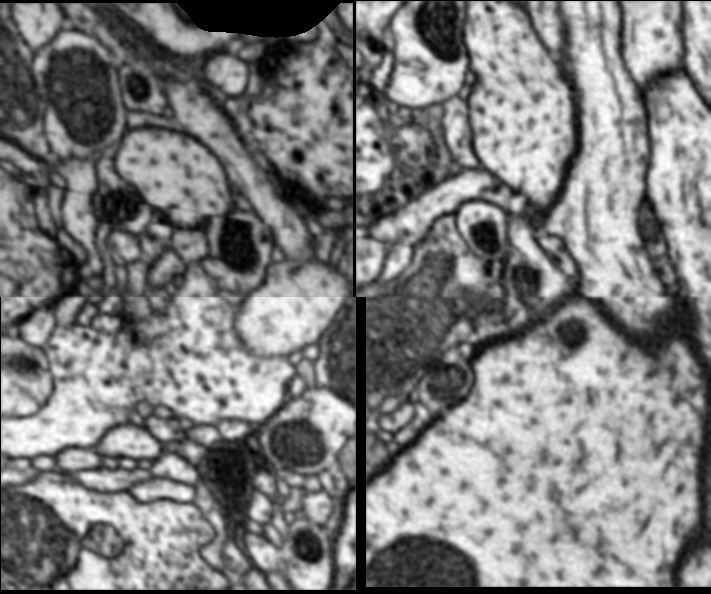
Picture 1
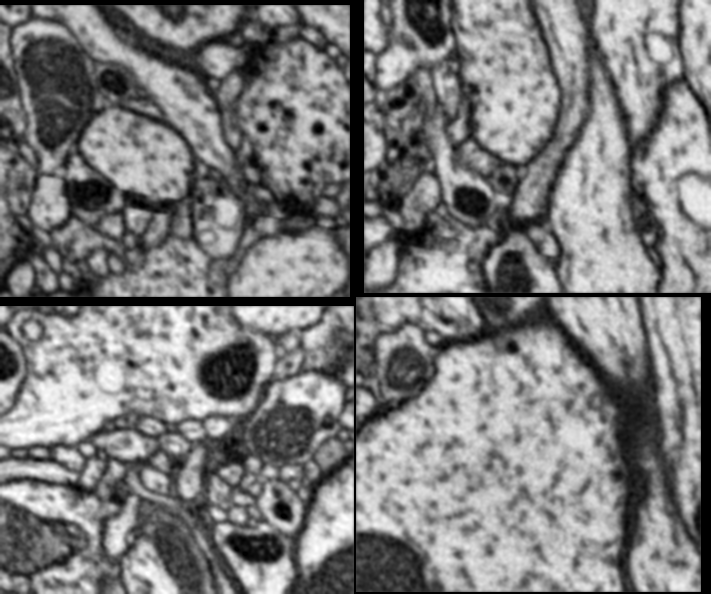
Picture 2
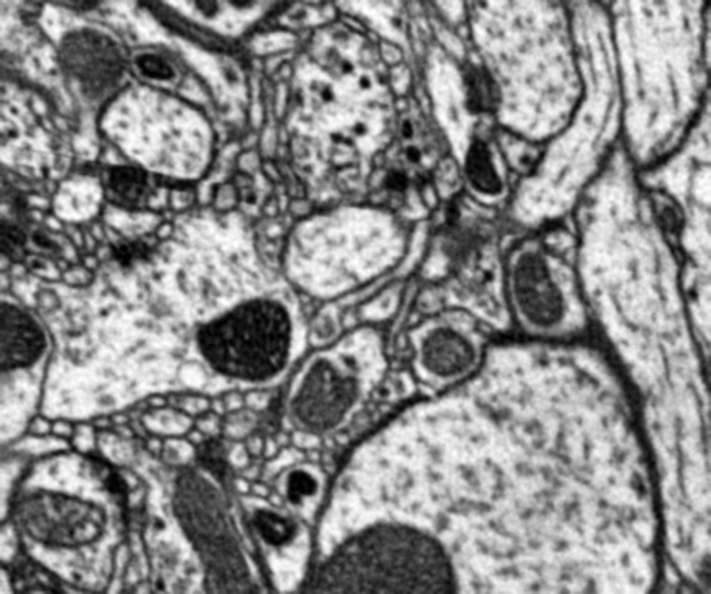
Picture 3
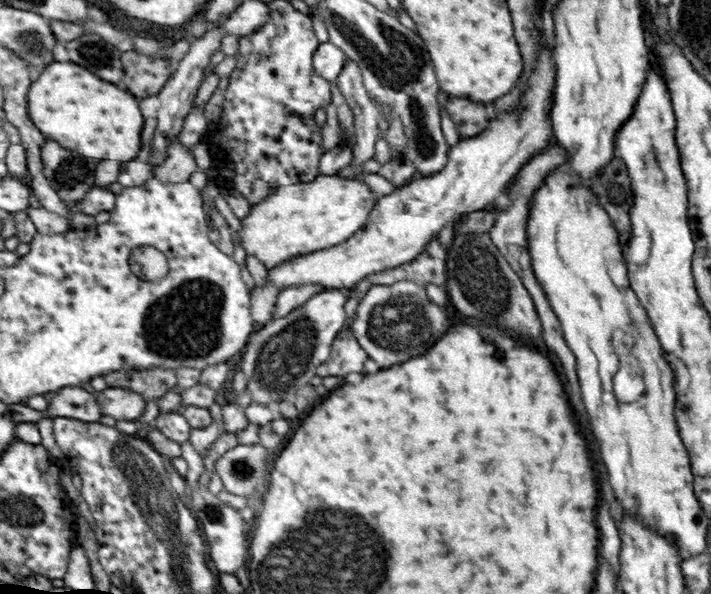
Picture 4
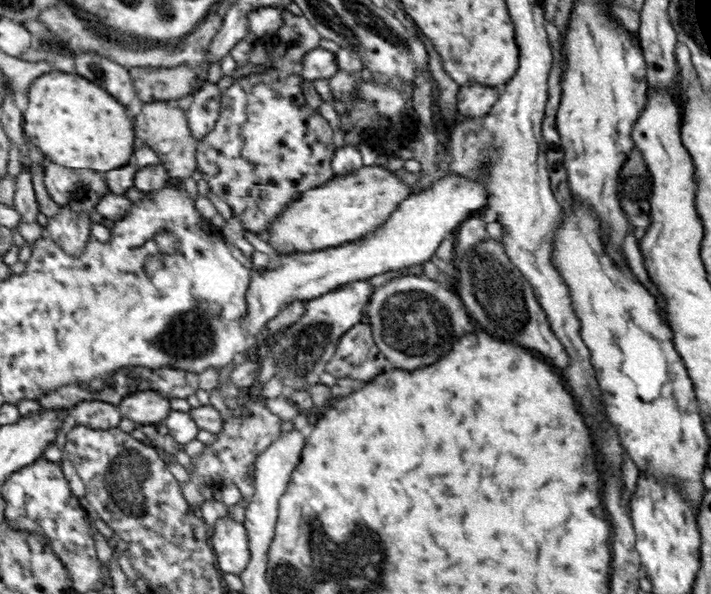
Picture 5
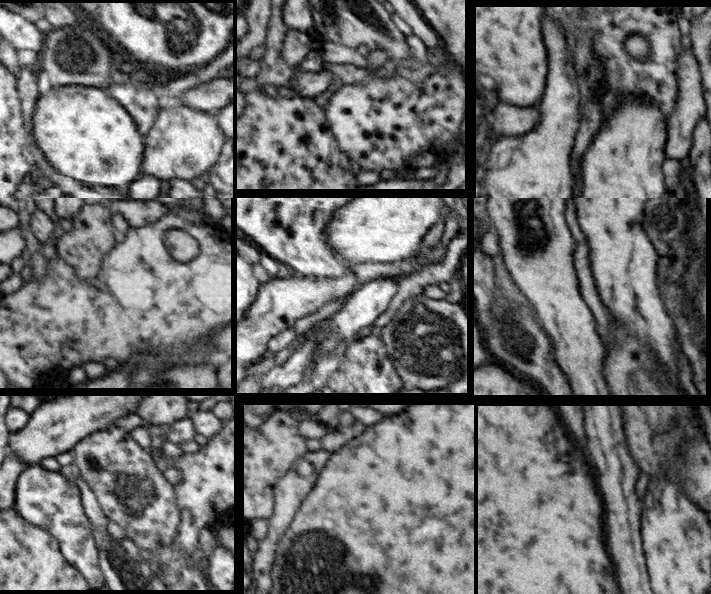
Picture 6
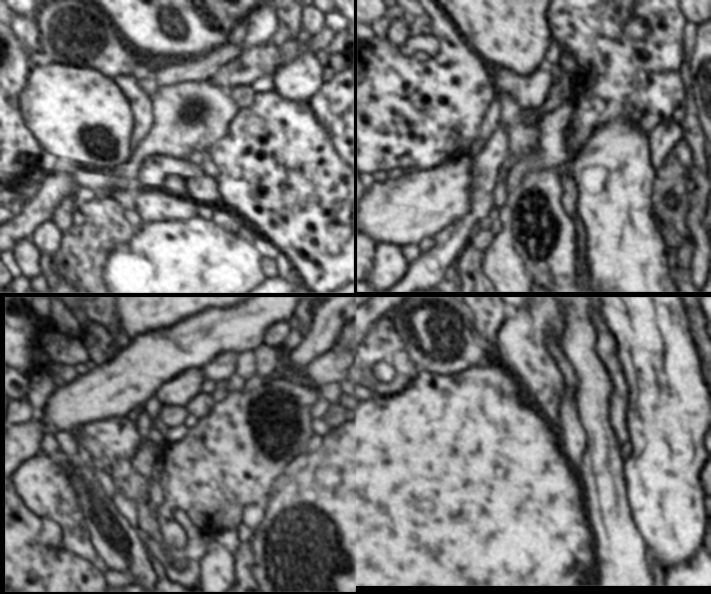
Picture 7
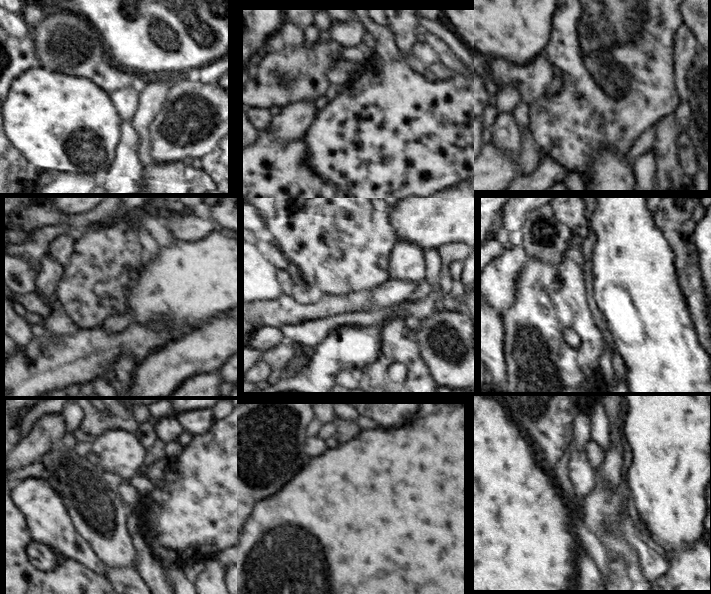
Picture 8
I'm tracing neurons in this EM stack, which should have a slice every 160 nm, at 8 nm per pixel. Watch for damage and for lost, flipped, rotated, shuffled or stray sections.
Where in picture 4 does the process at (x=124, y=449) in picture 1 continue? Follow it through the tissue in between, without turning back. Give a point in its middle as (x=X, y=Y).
(x=123, y=405)

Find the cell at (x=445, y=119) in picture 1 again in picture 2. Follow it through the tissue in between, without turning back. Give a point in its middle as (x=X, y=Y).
(x=446, y=87)

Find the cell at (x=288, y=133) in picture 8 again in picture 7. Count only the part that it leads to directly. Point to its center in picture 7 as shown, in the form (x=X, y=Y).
(x=298, y=82)

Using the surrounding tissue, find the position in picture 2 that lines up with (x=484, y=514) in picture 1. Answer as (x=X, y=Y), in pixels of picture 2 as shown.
(x=441, y=506)

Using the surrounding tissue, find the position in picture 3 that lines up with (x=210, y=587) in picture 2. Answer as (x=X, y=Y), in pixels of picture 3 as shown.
(x=241, y=564)

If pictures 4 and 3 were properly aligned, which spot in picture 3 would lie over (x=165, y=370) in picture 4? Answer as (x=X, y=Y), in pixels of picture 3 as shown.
(x=218, y=387)

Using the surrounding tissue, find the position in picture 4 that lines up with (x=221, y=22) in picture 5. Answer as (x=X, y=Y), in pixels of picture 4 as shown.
(x=221, y=15)

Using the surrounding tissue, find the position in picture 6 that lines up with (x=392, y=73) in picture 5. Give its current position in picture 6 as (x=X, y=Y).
(x=410, y=87)

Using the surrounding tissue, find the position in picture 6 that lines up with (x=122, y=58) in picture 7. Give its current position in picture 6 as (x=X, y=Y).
(x=120, y=77)

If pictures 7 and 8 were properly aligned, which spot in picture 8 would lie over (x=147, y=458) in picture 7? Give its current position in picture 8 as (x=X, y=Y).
(x=152, y=475)

